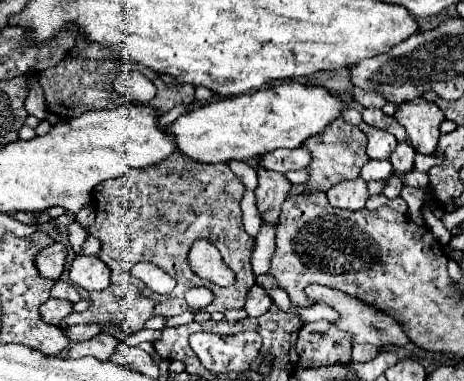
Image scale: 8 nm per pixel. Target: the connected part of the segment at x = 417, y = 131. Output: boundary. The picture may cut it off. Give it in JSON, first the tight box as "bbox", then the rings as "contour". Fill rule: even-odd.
{"bbox":[394,97,446,155],"contour":[[[418,97],[410,103],[402,103],[394,117],[408,131],[416,151],[426,155],[432,155],[436,151],[440,123],[446,119],[436,103]]]}

